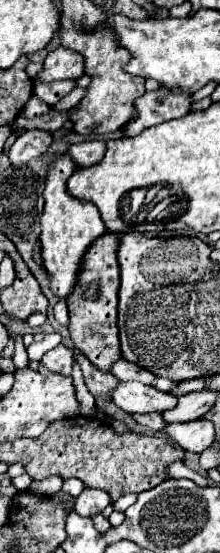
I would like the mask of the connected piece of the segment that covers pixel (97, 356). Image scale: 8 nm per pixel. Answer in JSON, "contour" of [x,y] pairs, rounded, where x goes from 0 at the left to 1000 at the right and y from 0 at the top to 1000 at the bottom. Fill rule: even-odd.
{"contour":[[[486,420],[468,430],[423,438],[386,459],[377,488],[359,495],[350,524],[305,539],[314,550],[314,604],[395,651],[459,673],[505,673],[514,655],[550,644],[541,629],[541,593],[532,593],[532,532],[541,532],[541,477],[532,477],[532,445],[541,423]]]}

